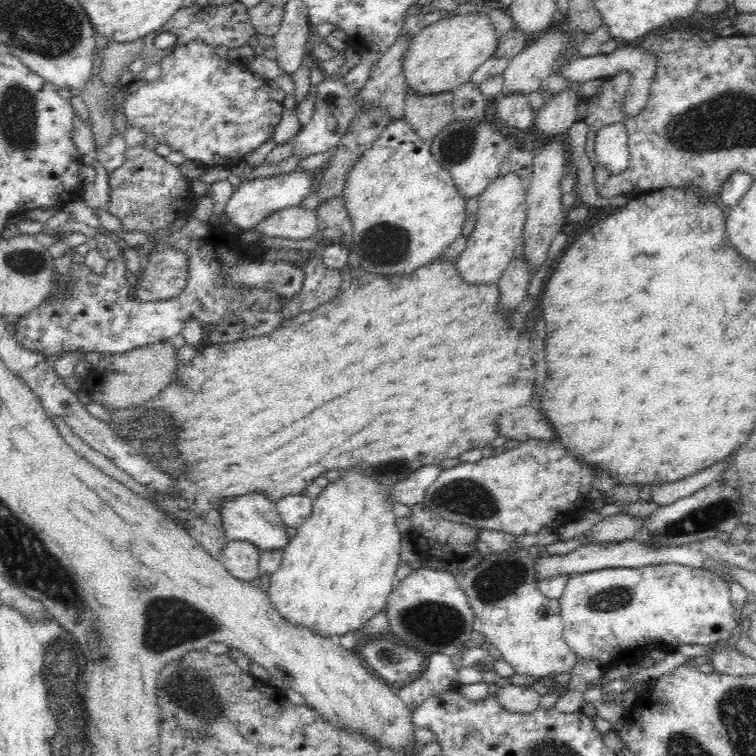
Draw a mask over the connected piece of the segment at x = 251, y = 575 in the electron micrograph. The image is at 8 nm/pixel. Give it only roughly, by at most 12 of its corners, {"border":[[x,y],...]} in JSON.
{"border":[[229,540],[219,561],[234,577],[259,579],[260,550]]}

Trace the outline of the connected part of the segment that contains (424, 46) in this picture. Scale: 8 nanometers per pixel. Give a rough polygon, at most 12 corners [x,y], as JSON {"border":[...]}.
{"border":[[486,13],[445,15],[410,42],[404,94],[451,91],[498,47]]}

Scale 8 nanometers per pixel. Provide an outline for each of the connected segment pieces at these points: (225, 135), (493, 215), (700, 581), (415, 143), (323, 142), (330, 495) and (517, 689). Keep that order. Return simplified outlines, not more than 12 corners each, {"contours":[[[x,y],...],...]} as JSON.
{"contours":[[[202,40],[166,52],[128,128],[236,166],[283,113],[267,81]],[[510,172],[479,195],[454,260],[466,283],[494,284],[522,244],[527,185]],[[674,563],[572,575],[558,601],[604,673],[663,644],[726,640],[717,572]],[[393,119],[342,197],[364,270],[414,272],[460,237],[466,199]],[[342,77],[317,84],[310,122],[292,154],[337,147],[352,122],[354,94]],[[352,468],[313,500],[268,599],[339,638],[401,564],[390,488]],[[509,683],[494,692],[508,711],[528,714],[540,706],[534,686]]]}

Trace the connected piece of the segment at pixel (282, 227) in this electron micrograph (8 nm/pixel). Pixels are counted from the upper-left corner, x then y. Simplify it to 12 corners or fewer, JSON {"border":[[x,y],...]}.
{"border":[[317,209],[272,212],[249,229],[263,236],[316,238]]}

